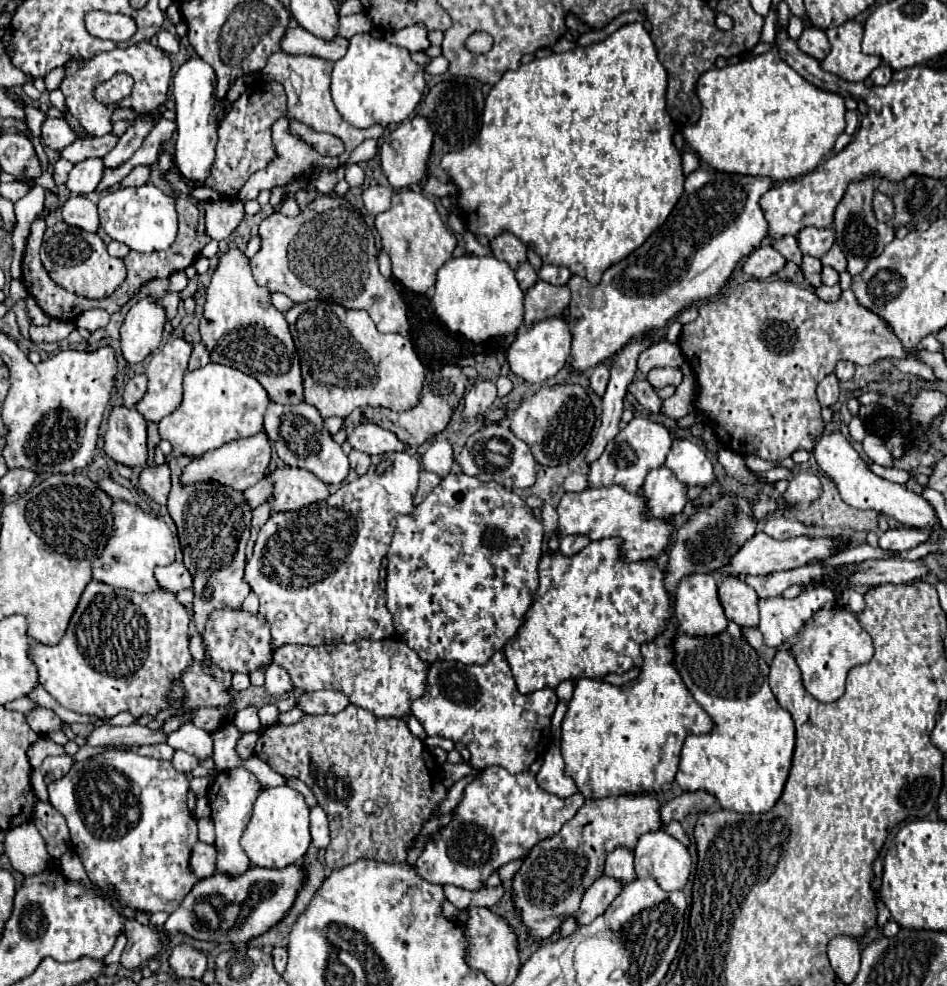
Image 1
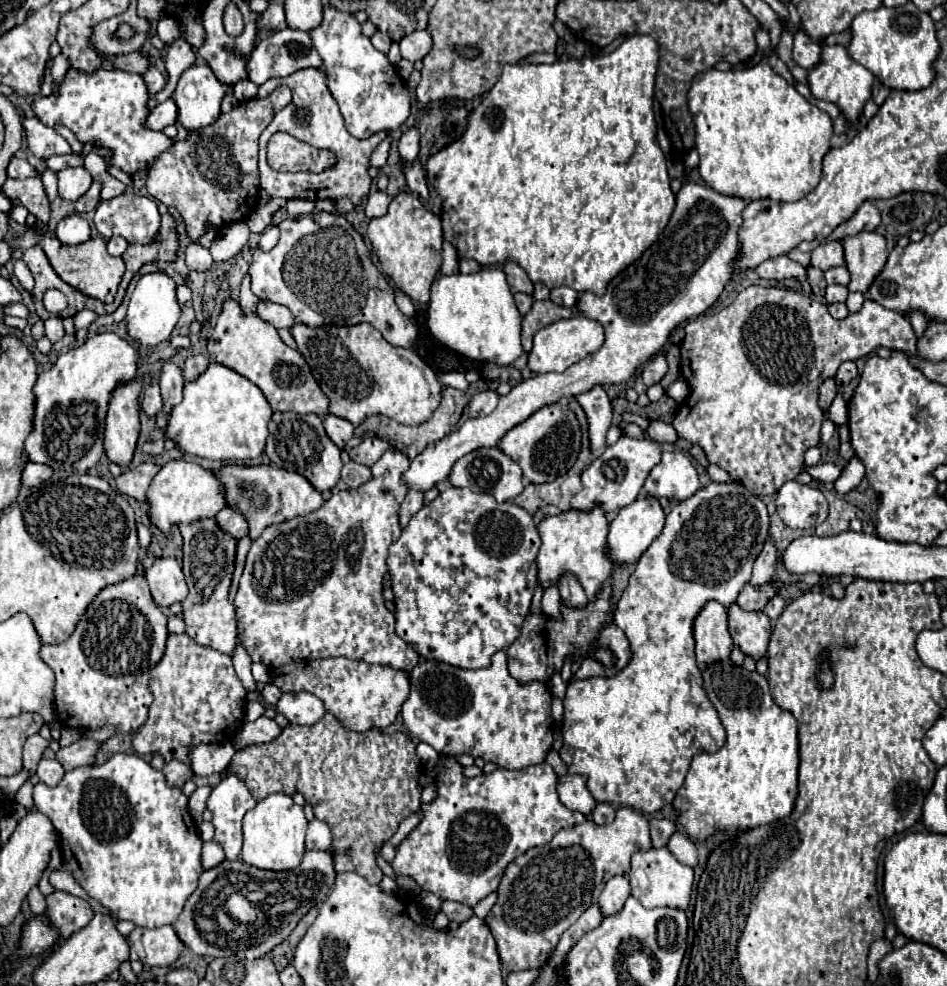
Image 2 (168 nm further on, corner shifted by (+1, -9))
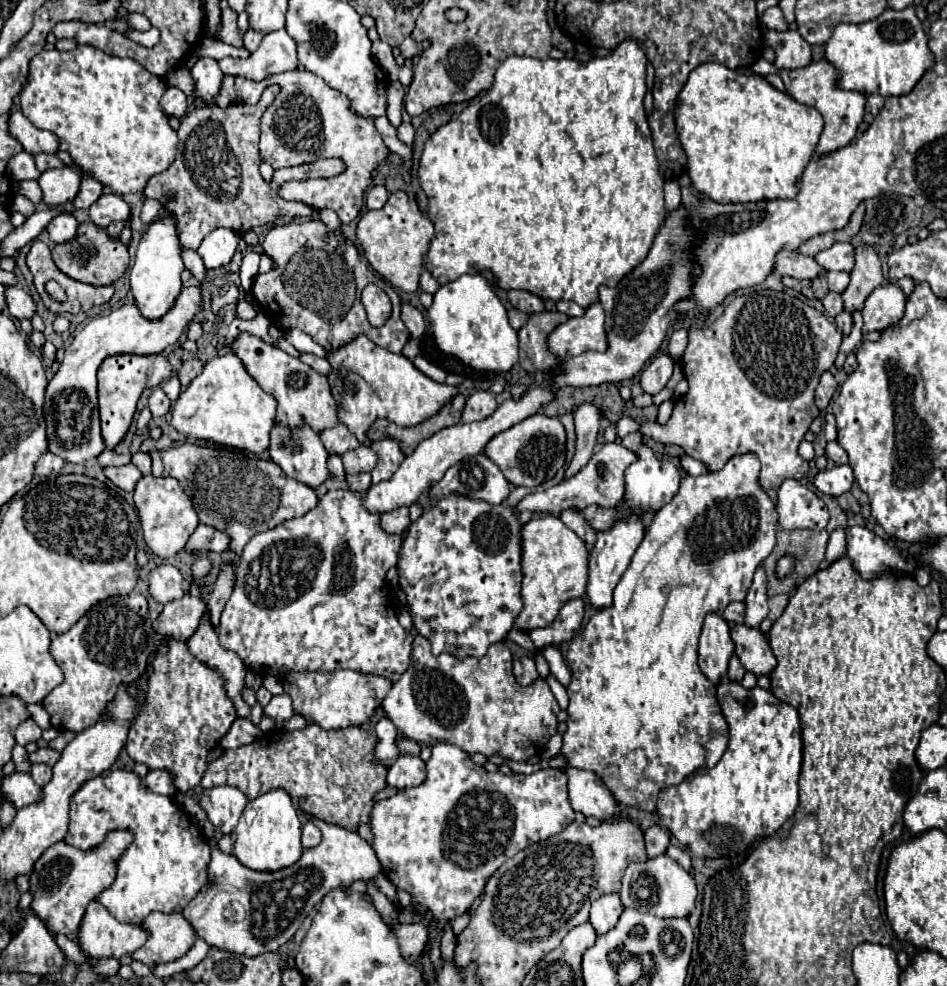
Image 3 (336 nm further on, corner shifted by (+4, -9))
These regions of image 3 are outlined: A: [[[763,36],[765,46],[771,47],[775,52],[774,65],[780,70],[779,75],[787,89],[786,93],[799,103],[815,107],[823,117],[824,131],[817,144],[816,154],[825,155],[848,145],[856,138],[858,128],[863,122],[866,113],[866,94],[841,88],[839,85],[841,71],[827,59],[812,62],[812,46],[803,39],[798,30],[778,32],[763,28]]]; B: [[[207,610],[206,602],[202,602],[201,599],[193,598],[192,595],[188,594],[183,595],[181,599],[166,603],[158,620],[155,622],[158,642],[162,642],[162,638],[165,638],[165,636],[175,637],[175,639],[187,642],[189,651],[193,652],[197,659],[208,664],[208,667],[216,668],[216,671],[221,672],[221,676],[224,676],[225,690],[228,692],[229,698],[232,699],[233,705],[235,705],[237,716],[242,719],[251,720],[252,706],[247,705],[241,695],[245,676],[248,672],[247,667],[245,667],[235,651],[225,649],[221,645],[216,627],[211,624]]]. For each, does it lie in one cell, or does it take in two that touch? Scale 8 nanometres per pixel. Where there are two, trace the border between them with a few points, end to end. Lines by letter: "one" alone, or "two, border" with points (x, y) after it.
A: two, border (813, 62), (798, 68), (782, 68), (780, 70)
B: two, border (206, 611), (201, 616), (196, 628), (185, 641)

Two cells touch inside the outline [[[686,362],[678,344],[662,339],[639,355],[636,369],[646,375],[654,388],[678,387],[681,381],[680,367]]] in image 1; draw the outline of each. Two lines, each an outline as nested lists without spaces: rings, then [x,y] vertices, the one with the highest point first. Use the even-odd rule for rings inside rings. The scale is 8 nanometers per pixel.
[[[662,339],[649,346],[647,350],[639,355],[636,369],[641,371],[642,374],[646,375],[657,367],[669,367],[680,369],[681,365],[686,362],[683,357],[681,349],[678,344],[668,342]]]
[[[669,367],[652,368],[646,374],[646,380],[654,388],[663,388],[667,386],[678,387],[681,381],[680,369]]]

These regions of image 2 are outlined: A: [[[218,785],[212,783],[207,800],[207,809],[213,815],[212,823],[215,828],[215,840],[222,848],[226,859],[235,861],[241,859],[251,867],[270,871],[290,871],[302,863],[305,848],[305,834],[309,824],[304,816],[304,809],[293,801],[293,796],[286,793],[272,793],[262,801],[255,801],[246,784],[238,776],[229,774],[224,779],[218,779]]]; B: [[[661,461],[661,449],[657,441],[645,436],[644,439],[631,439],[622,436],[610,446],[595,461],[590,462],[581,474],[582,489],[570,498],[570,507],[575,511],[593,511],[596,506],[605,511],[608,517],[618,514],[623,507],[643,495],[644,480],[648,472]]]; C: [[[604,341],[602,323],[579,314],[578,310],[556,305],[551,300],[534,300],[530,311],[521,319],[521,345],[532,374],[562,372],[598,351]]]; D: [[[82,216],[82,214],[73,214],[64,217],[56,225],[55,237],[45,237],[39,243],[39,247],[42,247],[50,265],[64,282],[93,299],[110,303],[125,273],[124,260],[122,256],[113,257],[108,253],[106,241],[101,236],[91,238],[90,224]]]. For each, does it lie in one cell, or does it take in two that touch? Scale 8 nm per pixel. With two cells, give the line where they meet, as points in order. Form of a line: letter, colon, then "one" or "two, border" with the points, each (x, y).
A: two, border (257, 801), (242, 817), (242, 843), (239, 857)
B: one
C: two, border (574, 311), (568, 318), (555, 320), (541, 328), (532, 337), (532, 347), (528, 354)
D: two, border (55, 235), (62, 243), (68, 245), (78, 244), (91, 238)

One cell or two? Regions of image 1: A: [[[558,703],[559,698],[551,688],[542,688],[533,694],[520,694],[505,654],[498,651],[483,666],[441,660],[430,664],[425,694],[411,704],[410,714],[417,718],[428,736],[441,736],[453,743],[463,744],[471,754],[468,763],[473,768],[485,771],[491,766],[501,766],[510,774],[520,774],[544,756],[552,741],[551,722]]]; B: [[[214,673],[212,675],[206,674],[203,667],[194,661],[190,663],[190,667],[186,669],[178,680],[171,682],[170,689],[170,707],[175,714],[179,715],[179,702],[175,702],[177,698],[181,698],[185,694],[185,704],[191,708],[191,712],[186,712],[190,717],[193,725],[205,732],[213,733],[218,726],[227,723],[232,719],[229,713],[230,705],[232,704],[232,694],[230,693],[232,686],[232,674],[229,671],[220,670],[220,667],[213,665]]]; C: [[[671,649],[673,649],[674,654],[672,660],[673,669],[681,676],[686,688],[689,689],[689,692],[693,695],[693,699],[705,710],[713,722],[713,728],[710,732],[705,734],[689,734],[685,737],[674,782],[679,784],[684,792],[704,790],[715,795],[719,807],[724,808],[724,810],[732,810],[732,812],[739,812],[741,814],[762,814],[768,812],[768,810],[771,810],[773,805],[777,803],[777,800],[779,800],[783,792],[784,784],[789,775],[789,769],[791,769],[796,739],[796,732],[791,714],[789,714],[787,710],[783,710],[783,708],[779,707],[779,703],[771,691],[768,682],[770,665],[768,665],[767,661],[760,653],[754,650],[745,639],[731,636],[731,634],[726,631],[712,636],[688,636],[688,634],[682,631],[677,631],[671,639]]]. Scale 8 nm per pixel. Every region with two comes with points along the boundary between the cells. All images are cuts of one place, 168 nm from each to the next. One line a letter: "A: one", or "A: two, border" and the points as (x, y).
A: one
B: one
C: one

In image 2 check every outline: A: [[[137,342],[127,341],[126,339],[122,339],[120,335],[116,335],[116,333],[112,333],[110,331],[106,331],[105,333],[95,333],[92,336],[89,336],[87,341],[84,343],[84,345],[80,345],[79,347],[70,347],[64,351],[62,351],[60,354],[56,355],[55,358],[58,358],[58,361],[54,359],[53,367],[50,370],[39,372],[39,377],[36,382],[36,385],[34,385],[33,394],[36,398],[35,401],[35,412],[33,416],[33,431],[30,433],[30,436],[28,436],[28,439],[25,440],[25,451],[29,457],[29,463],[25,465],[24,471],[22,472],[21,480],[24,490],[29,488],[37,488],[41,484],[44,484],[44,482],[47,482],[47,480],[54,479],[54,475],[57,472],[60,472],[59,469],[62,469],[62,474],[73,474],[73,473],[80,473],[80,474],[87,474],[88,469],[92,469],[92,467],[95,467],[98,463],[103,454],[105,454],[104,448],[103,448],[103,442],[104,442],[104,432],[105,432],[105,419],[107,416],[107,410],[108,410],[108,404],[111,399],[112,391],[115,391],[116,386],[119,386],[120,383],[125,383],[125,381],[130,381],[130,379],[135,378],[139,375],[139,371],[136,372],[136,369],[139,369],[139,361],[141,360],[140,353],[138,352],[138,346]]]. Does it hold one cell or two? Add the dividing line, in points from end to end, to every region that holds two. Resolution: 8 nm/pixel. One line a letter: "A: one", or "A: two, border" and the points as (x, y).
A: two, border (29, 462), (44, 463), (56, 472)

